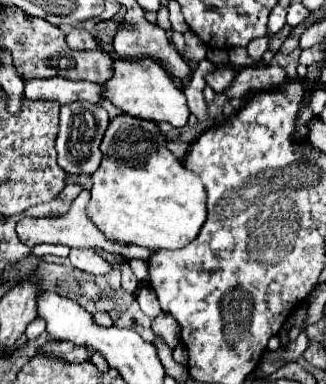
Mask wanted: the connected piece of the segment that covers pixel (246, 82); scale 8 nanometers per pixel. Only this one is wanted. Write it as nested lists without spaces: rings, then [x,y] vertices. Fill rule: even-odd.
[[[247,66],[239,68],[233,84],[223,92],[229,98],[247,98],[265,88],[281,86],[287,80],[287,74],[281,66]]]

